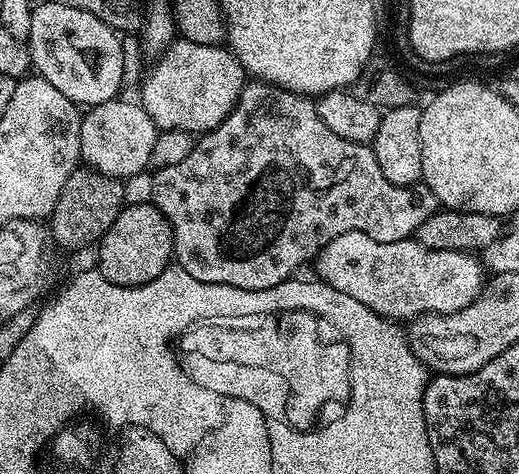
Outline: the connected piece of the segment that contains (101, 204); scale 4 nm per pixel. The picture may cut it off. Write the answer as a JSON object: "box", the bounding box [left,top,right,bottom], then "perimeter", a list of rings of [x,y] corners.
{"box":[47,169,127,252],"perimeter":[[[78,169],[74,171],[73,176],[67,181],[67,185],[63,185],[63,193],[59,193],[59,201],[55,201],[55,209],[47,219],[47,230],[54,244],[62,252],[65,252],[81,251],[84,247],[90,246],[89,248],[92,248],[100,243],[103,236],[107,233],[107,229],[111,229],[115,217],[119,217],[119,213],[127,206],[125,187],[126,184],[122,180],[115,177],[107,177],[103,173],[92,169]]]}

